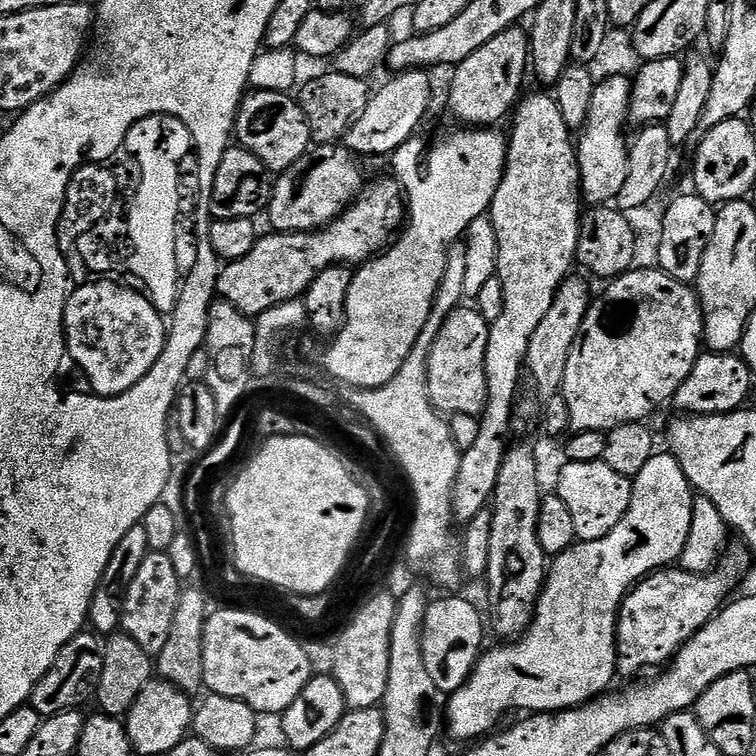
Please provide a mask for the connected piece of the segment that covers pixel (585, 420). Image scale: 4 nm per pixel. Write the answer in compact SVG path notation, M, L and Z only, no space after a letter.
M637 267L631 272L625 272L623 276L617 276L615 280L607 285L608 293L604 297L597 299L592 307L588 309L586 318L582 322L582 330L570 350L570 362L566 362L566 378L562 389L562 399L570 410L570 429L573 433L594 430L605 434L612 431L613 428L623 424L639 424L647 421L647 416L652 416L664 403L671 401L676 395L678 386L686 382L686 374L694 370L694 362L702 354L702 345L704 344L704 312L700 309L700 297L696 295L695 287L678 282L670 278L659 267L652 268Z

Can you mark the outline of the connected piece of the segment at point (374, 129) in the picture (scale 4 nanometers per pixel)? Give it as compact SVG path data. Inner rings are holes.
M413 70L393 75L392 81L385 88L371 93L364 113L349 128L342 141L343 147L355 152L357 157L384 156L391 157L404 144L417 135L420 123L432 104L432 80L427 71Z

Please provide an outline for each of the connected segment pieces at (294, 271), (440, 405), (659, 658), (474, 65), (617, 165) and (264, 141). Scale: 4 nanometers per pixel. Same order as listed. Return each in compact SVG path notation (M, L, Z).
M376 180L367 185L360 195L353 200L346 211L337 220L330 222L317 232L281 232L257 239L254 250L246 258L229 260L219 269L216 291L221 301L232 303L245 316L255 318L266 310L282 302L290 302L303 297L308 288L322 274L322 270L337 266L359 266L379 256L393 243L394 237L401 231L406 220L406 197L399 180Z
M461 306L451 312L446 319L442 330L438 330L438 338L434 338L434 346L430 350L428 359L428 393L430 402L436 411L447 414L449 417L458 414L470 414L479 417L483 413L488 398L486 384L486 342L488 341L489 321L482 318L482 314L472 306Z
M737 543L727 545L715 569L707 574L696 574L690 579L689 573L679 566L657 570L645 576L625 596L616 618L616 670L621 677L636 678L643 668L656 670L671 664L680 647L716 617L733 595L732 587L747 574L752 564L753 553L748 544Z
M523 27L507 28L498 38L490 38L486 46L474 50L470 58L455 65L452 85L448 88L448 108L460 119L459 123L471 127L491 127L511 113L521 99L520 87L524 75L530 72L530 36Z
M618 76L597 83L587 122L577 143L581 191L585 203L602 206L611 203L622 190L628 170L628 136L624 134L630 120L632 83L628 76Z
M249 91L236 112L234 136L239 147L250 150L273 174L297 164L313 147L310 126L300 101L286 92Z

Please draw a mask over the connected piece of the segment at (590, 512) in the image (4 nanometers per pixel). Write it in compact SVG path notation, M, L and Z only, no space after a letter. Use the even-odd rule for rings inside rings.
M568 460L555 490L555 495L560 496L562 502L566 502L566 507L574 518L574 530L577 541L580 542L606 538L606 534L610 534L610 530L614 530L614 526L622 522L622 514L626 514L630 506L631 493L632 480L618 474L618 470L610 470L610 466L606 466L603 460Z

